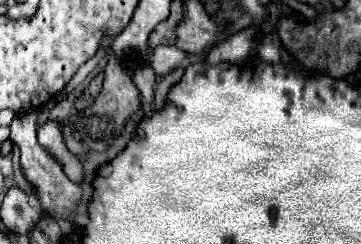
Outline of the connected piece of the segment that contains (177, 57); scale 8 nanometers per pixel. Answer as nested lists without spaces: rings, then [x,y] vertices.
[[[158,46],[152,50],[152,54],[148,56],[152,62],[152,68],[158,76],[166,76],[168,72],[172,72],[174,68],[182,66],[188,58],[186,52],[182,52],[180,48],[166,48],[166,46]]]

